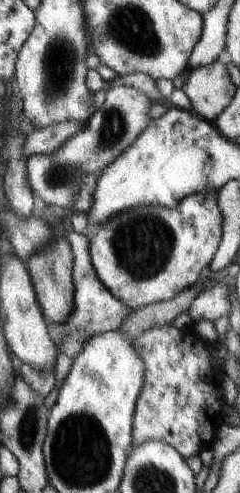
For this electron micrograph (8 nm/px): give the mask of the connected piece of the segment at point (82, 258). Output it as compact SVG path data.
M71 230L68 232L66 240L72 249L72 270L75 288L73 311L65 327L60 327L58 331L56 331L56 329L51 329L54 339L59 342L61 337L66 336L75 328L85 330L89 337L108 331L117 331L124 324L126 316L129 317L133 310L127 307L121 300L112 296L99 281L99 278L97 278L88 252L87 236Z

